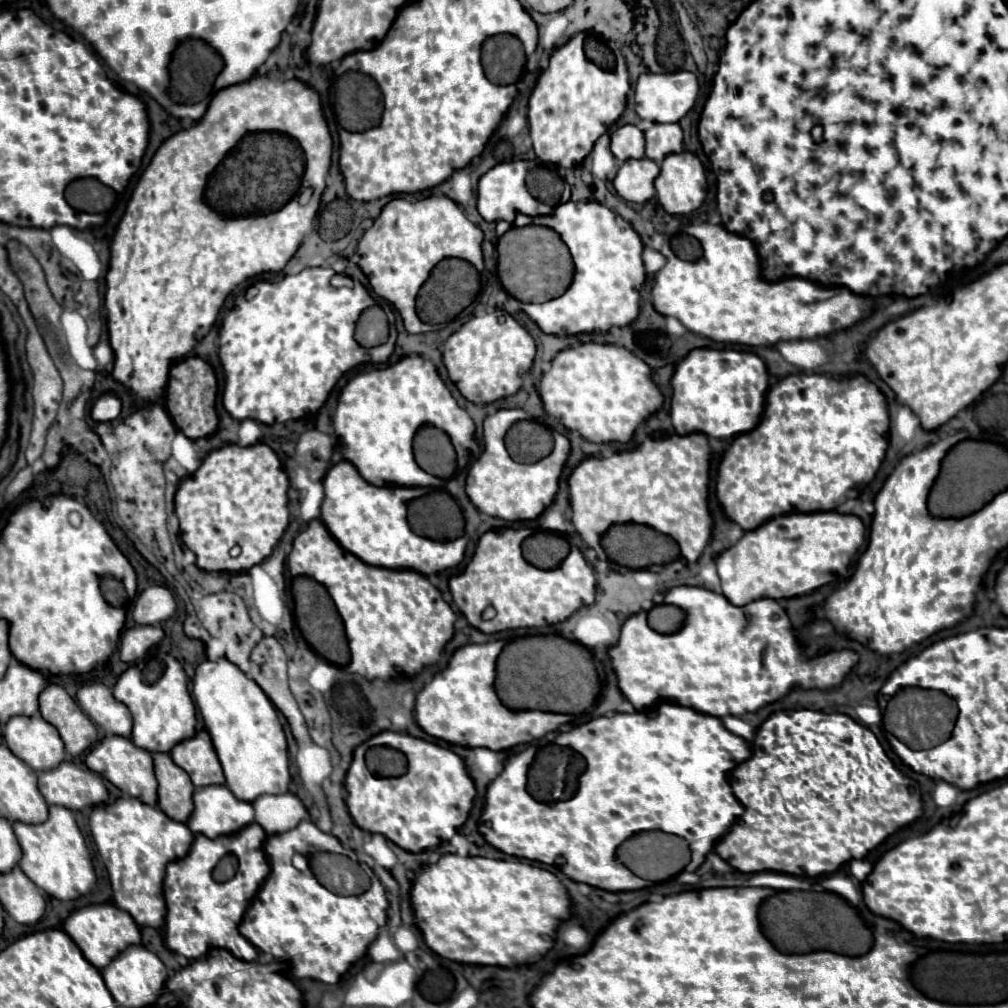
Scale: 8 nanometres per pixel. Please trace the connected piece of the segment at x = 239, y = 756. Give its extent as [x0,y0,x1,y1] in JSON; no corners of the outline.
[193,659,291,803]

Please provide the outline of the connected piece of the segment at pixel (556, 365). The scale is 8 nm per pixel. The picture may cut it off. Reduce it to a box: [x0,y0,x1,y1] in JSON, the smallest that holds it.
[539,343,663,443]

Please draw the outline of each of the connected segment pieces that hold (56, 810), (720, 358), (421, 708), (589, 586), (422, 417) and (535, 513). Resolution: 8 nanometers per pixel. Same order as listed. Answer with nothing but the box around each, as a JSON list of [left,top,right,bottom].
[[13,805,95,901],[671,349,769,439],[415,641,573,751],[449,527,595,633],[333,355,477,487],[465,409,569,521]]

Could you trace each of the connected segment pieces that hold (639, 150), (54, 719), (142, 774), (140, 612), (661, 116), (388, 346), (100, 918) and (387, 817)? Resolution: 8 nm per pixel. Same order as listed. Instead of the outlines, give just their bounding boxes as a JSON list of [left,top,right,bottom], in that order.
[[611,125,645,161],[39,685,97,757],[85,735,157,805],[131,585,175,625],[635,70,699,123],[370,327,397,363],[63,905,141,969],[345,731,475,853]]

